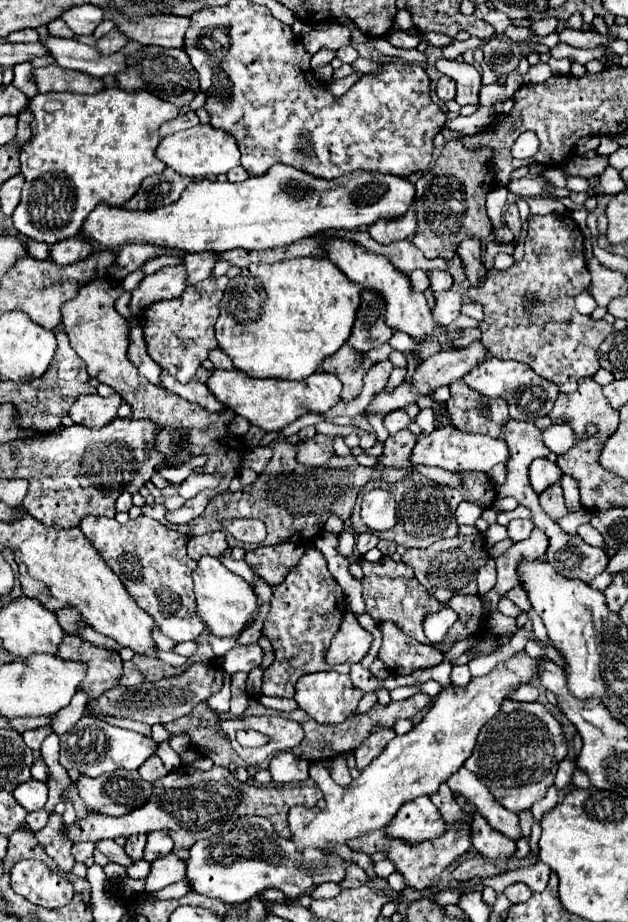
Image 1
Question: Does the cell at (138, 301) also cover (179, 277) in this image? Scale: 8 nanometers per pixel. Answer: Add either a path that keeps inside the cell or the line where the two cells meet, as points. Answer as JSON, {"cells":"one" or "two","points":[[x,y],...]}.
{"cells":"one","points":[[169,280]]}

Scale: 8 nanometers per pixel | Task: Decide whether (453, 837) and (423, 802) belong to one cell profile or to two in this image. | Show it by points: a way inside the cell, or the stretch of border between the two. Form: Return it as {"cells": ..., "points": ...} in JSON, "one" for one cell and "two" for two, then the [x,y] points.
{"cells":"two","points":[[384,830],[386,838],[398,839],[408,846],[416,846],[417,843],[432,841],[440,837],[445,833],[449,825]]}

